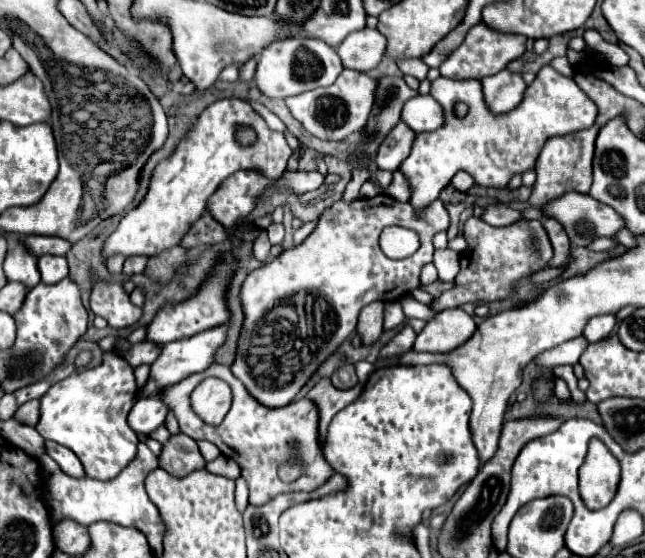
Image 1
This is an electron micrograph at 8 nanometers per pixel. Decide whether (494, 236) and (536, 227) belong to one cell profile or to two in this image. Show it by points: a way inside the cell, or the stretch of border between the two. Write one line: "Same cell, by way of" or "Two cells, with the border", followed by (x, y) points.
Same cell, by way of (516, 235)

